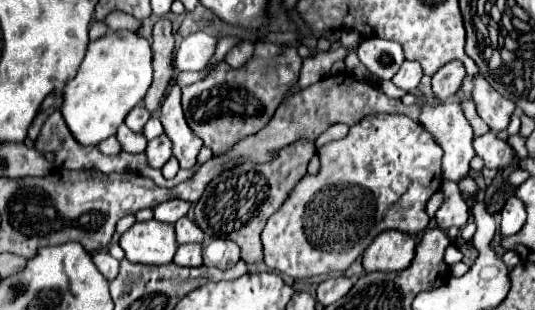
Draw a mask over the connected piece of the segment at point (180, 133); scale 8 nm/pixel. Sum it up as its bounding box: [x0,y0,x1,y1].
[161,82,203,168]

